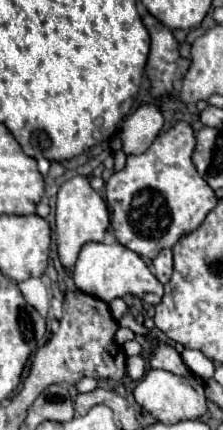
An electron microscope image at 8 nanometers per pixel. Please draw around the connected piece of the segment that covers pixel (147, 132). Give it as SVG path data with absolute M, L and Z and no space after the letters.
M145 103L135 109L123 123L121 123L121 143L123 143L123 153L143 153L157 133L163 127L163 115L155 103Z

